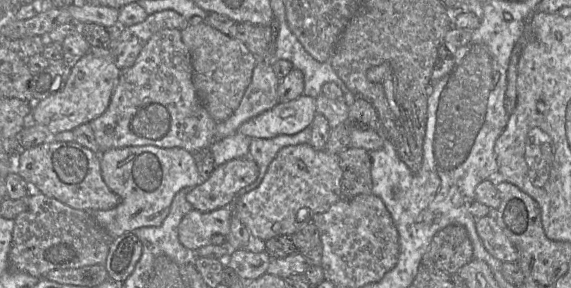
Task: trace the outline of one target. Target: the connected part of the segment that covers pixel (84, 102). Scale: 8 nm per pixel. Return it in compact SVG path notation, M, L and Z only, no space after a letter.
M87 53L70 64L71 72L63 89L49 97L33 102L30 121L45 128L50 135L73 131L81 124L90 123L107 109L117 85L120 69L111 54L96 56Z

